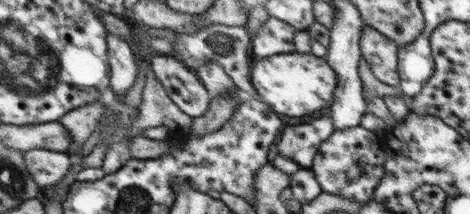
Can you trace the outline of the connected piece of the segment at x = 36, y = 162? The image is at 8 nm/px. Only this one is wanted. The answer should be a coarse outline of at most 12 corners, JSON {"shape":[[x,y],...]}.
{"shape":[[43,148],[24,153],[40,188],[56,185],[72,165],[68,153]]}

